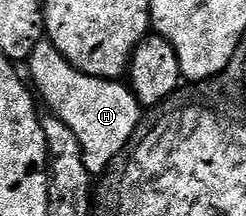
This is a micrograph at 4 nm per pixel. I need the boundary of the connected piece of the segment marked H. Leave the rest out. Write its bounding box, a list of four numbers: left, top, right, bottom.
[29,41,141,176]

